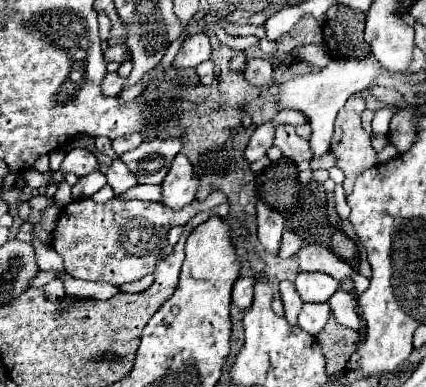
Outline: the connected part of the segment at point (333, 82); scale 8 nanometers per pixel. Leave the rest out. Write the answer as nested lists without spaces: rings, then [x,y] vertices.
[[[366,58],[366,60],[330,60],[328,66],[316,74],[304,74],[304,76],[296,76],[284,84],[280,84],[280,92],[278,92],[278,108],[286,108],[286,110],[300,110],[308,116],[308,122],[312,126],[312,150],[314,156],[322,156],[324,152],[330,150],[330,140],[332,140],[332,132],[334,132],[334,120],[338,110],[346,104],[346,100],[358,92],[358,90],[366,90],[370,86],[370,82],[374,82],[380,72],[390,72],[396,74],[392,70],[386,70],[384,66],[378,64],[378,60],[374,58]]]

